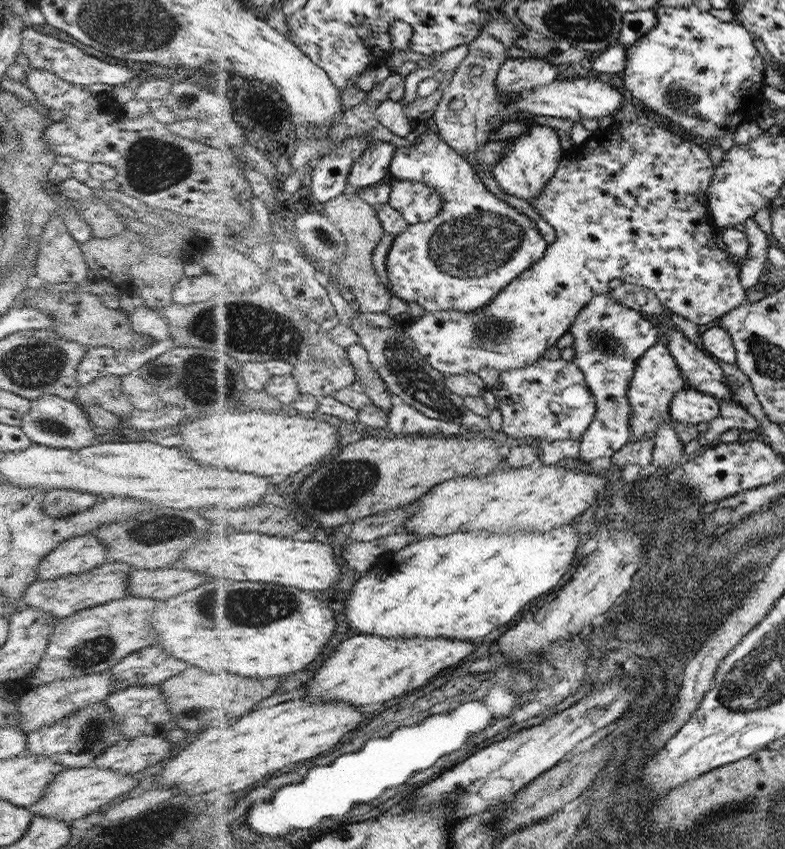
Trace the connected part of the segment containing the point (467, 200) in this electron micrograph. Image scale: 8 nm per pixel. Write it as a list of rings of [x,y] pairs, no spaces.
[[[427,129],[420,135],[420,143],[396,151],[391,166],[395,178],[424,182],[436,188],[444,198],[444,210],[434,220],[420,225],[410,224],[404,234],[395,240],[389,254],[388,268],[395,294],[406,301],[420,304],[426,313],[460,310],[472,314],[488,306],[498,292],[538,262],[550,246],[540,235],[534,221],[488,191],[475,168],[464,160],[464,155],[440,136],[437,130]]]

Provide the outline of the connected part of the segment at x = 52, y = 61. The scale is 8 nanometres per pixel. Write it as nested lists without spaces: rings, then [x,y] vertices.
[[[26,26],[23,29],[22,46],[20,52],[28,58],[29,66],[33,68],[43,68],[51,70],[62,80],[88,86],[90,84],[102,83],[112,86],[122,85],[136,77],[136,72],[128,69],[126,66],[111,64],[102,61],[93,55],[84,53],[73,43],[58,39],[54,33],[38,32]]]

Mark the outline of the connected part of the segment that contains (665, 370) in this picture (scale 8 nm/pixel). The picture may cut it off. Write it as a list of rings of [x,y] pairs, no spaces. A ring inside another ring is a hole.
[[[661,338],[647,350],[642,360],[638,362],[638,368],[636,368],[634,377],[631,378],[630,388],[627,390],[628,404],[631,406],[631,413],[629,414],[631,442],[637,442],[645,434],[651,434],[655,438],[657,429],[671,418],[672,397],[679,390],[684,389],[686,384],[687,381],[683,377],[682,371],[679,370],[670,347],[668,347],[666,340]]]

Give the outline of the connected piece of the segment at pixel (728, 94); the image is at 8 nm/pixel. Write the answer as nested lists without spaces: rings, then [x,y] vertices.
[[[691,4],[690,6],[682,7],[665,7],[658,5],[655,8],[657,25],[649,30],[646,34],[643,34],[639,39],[627,48],[627,62],[624,67],[624,86],[627,88],[627,92],[630,92],[634,100],[638,100],[640,105],[648,108],[650,112],[662,116],[668,120],[668,124],[673,126],[673,129],[679,130],[682,129],[686,134],[695,136],[696,138],[702,138],[706,143],[713,142],[713,139],[722,138],[726,134],[734,134],[739,130],[739,126],[744,122],[750,120],[752,114],[744,112],[746,106],[754,104],[756,100],[760,102],[762,100],[762,88],[764,88],[764,60],[760,56],[760,52],[756,50],[752,38],[750,38],[750,33],[742,23],[733,20],[731,22],[723,22],[719,19],[716,19],[708,11],[702,10],[700,7]]]

